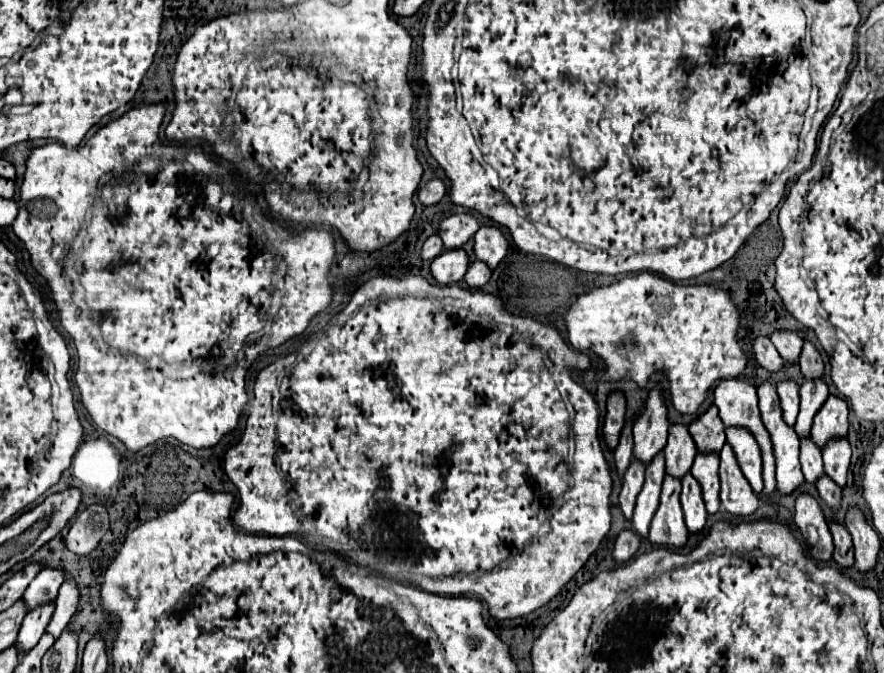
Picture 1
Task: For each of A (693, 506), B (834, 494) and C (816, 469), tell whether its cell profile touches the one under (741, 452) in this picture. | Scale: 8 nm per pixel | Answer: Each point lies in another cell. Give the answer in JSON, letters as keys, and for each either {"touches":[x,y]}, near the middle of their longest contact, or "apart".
{"A":"apart","B":"apart","C":"apart"}

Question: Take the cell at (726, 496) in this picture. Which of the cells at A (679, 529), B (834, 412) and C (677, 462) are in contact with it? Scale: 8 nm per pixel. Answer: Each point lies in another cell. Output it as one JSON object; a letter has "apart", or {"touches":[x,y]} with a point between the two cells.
{"A":"apart","B":"apart","C":"apart"}

